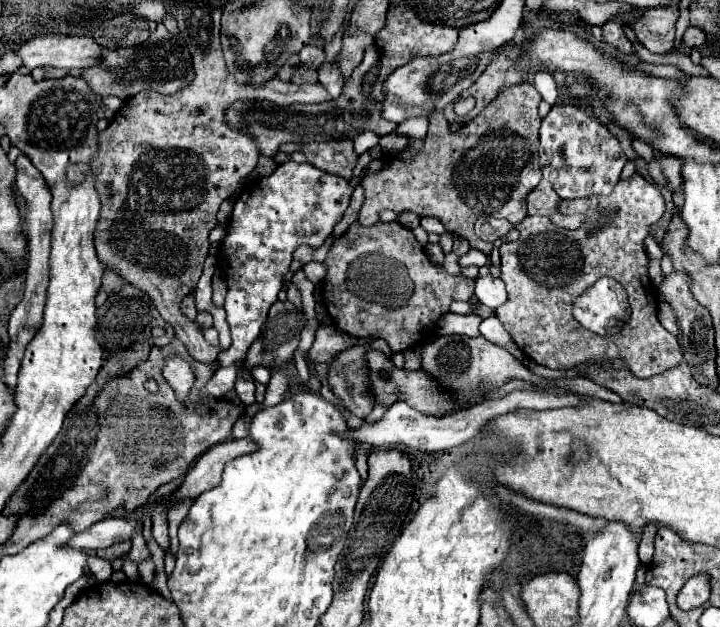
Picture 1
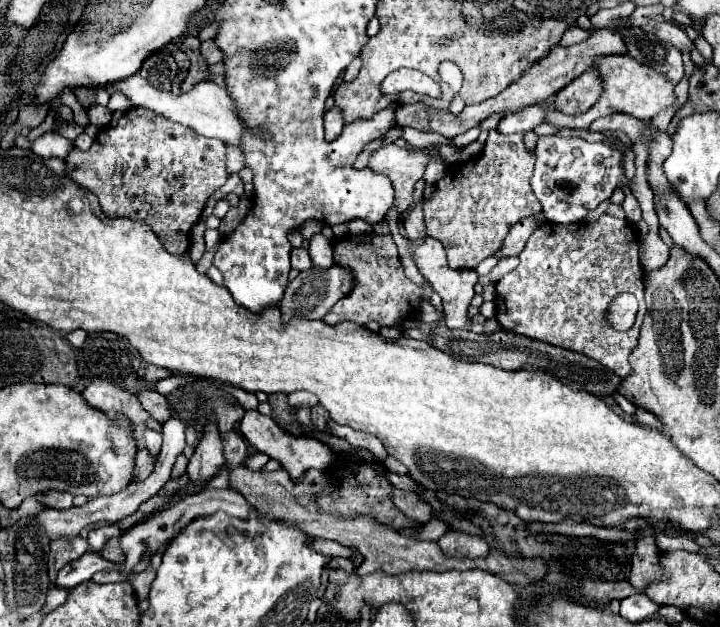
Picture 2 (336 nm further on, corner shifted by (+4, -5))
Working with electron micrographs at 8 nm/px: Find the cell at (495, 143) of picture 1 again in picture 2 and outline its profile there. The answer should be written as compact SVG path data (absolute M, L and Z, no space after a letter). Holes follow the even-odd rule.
M489 131L481 155L477 155L467 163L461 163L457 169L449 169L445 177L439 183L435 183L433 197L423 203L423 213L425 213L423 221L427 235L443 243L451 269L475 269L485 257L495 255L501 249L503 239L517 221L541 213L541 203L531 189L533 161L535 161L533 155L525 149L523 133L501 135L497 131Z

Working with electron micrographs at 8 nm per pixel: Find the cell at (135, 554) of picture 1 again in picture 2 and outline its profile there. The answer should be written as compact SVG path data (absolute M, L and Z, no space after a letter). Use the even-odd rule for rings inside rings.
M145 429L145 445L151 453L157 453L161 449L161 433L153 429Z

